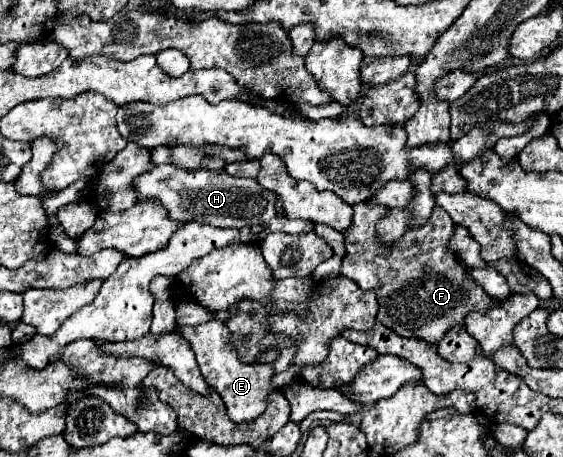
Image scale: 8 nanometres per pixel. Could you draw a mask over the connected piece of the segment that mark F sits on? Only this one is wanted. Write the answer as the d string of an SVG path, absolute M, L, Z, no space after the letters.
M371 202L353 204L353 224L345 234L347 254L343 258L343 268L341 268L341 274L353 278L361 290L373 290L377 294L377 302L379 302L377 322L381 322L383 326L387 326L389 330L393 330L403 338L419 338L429 344L437 344L437 340L443 338L445 330L465 320L465 314L469 314L469 310L481 310L481 306L497 304L481 290L481 286L477 286L469 278L467 272L463 272L463 266L449 250L449 240L453 236L455 222L441 206L433 208L429 222L425 222L419 228L409 228L393 246L385 246L377 238L377 230L375 230L377 220L381 220L387 214L387 210L389 208L381 204L371 204Z

